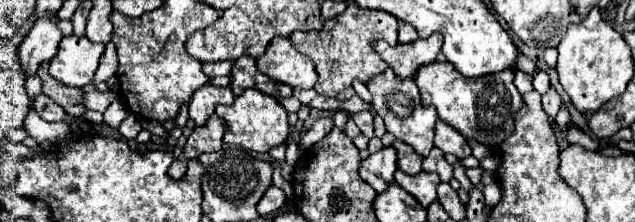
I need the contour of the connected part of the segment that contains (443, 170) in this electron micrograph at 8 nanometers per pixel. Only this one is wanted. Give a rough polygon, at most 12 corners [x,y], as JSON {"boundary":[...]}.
{"boundary":[[437,148],[423,160],[425,172],[437,172],[441,182],[453,178],[453,166]]}

